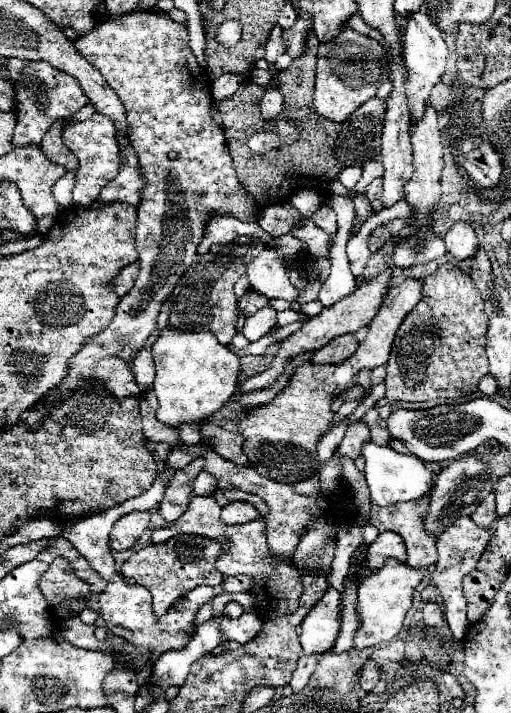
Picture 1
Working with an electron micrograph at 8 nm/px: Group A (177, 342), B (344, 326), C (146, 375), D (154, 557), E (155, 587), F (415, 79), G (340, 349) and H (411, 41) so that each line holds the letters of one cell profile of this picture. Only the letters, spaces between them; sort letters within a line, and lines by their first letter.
A
B
C
D E
F H
G

